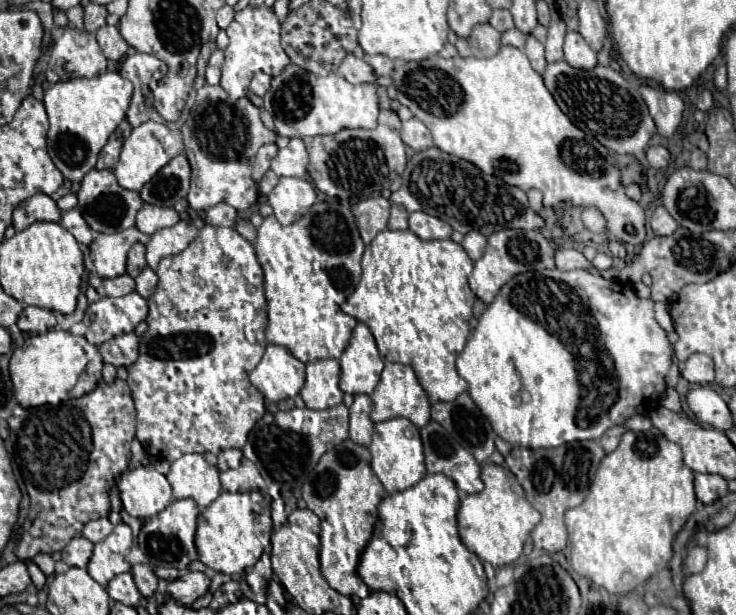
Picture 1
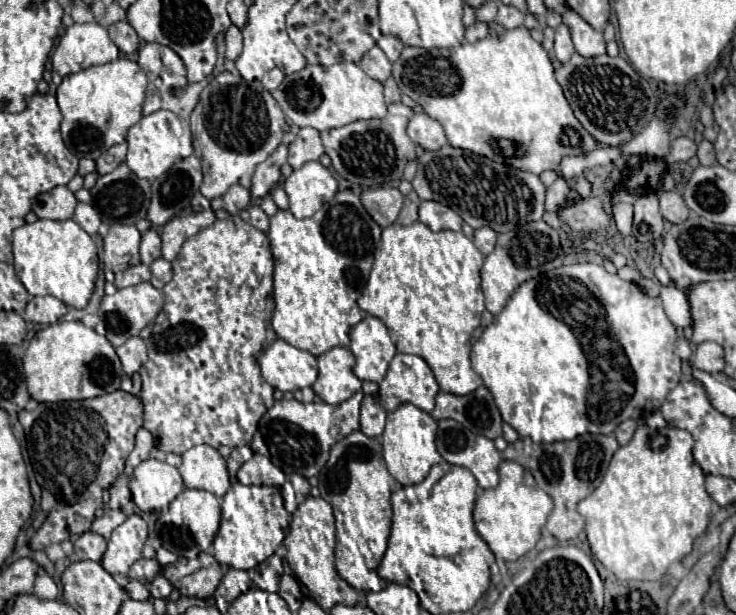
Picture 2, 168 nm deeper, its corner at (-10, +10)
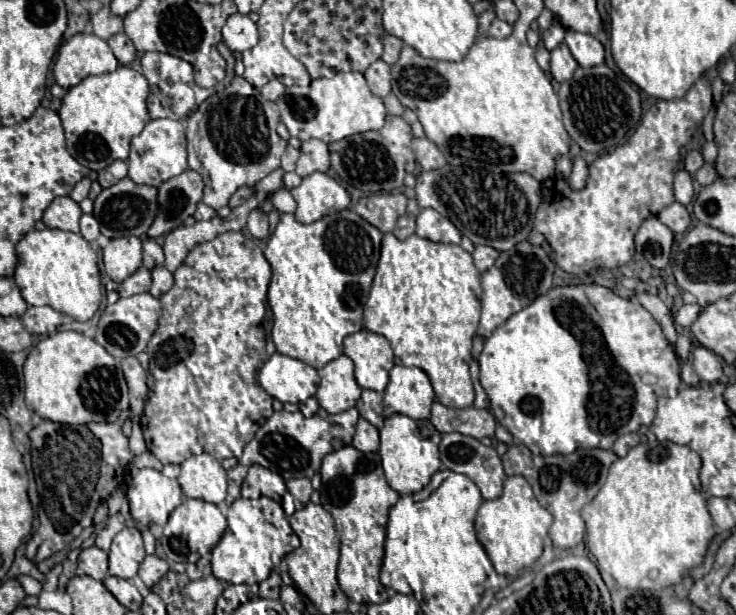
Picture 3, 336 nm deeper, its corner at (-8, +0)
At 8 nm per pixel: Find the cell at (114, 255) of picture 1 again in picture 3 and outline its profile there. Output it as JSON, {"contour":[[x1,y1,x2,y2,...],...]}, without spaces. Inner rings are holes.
{"contour":[[136,236,112,238,104,248,104,268,114,282,122,282,142,264,142,242]]}

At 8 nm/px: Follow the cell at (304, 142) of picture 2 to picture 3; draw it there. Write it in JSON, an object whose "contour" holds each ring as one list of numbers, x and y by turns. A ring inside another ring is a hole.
{"contour":[[310,138,310,140,302,142,300,158,296,162,296,174,298,176,308,176,312,172,326,172,328,168,330,168,328,144,320,142,316,138]]}

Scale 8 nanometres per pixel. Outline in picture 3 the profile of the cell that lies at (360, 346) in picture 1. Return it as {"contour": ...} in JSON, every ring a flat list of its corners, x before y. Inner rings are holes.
{"contour":[[360,330,344,338,344,354,354,362,356,382,360,388,382,392,394,366,394,354,388,340,370,330]]}

